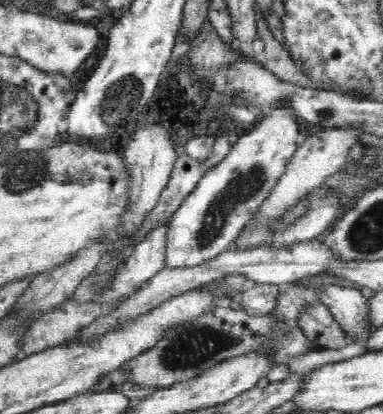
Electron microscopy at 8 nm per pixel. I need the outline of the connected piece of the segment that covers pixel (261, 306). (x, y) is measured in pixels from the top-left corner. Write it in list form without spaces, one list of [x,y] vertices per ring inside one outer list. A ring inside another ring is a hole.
[[[251,283],[240,294],[242,296],[241,308],[251,314],[255,314],[255,312],[258,314],[274,312],[281,291],[282,286],[277,284]]]

